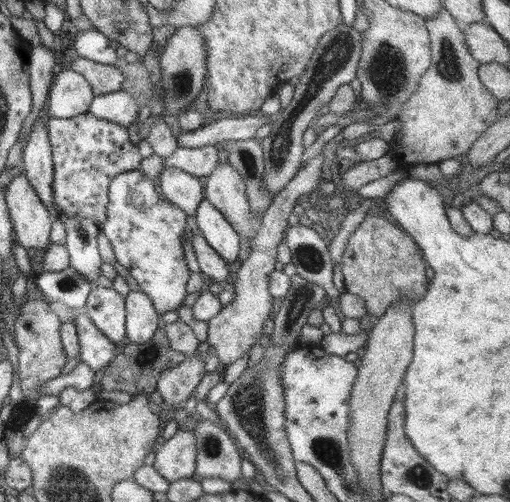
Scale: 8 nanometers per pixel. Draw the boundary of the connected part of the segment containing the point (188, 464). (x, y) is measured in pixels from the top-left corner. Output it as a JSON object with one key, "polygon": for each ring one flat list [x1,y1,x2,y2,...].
{"polygon":[[180,427,155,452,156,460,153,467,169,483,179,479,191,478,196,473,197,448,194,430,185,431,185,427]]}

